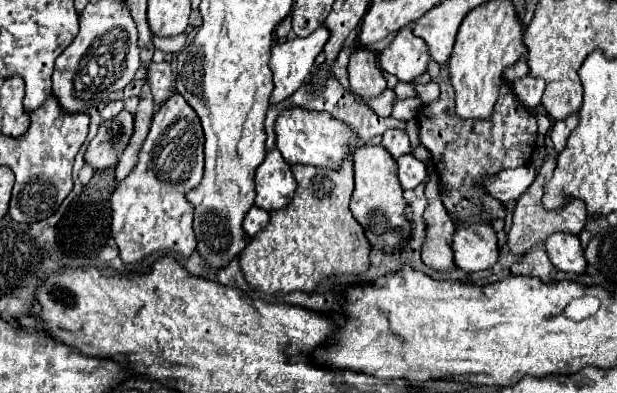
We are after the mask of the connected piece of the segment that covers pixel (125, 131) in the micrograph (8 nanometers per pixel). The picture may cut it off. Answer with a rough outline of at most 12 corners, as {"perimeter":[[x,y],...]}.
{"perimeter":[[122,110],[100,124],[84,160],[94,170],[116,166],[134,118]]}

